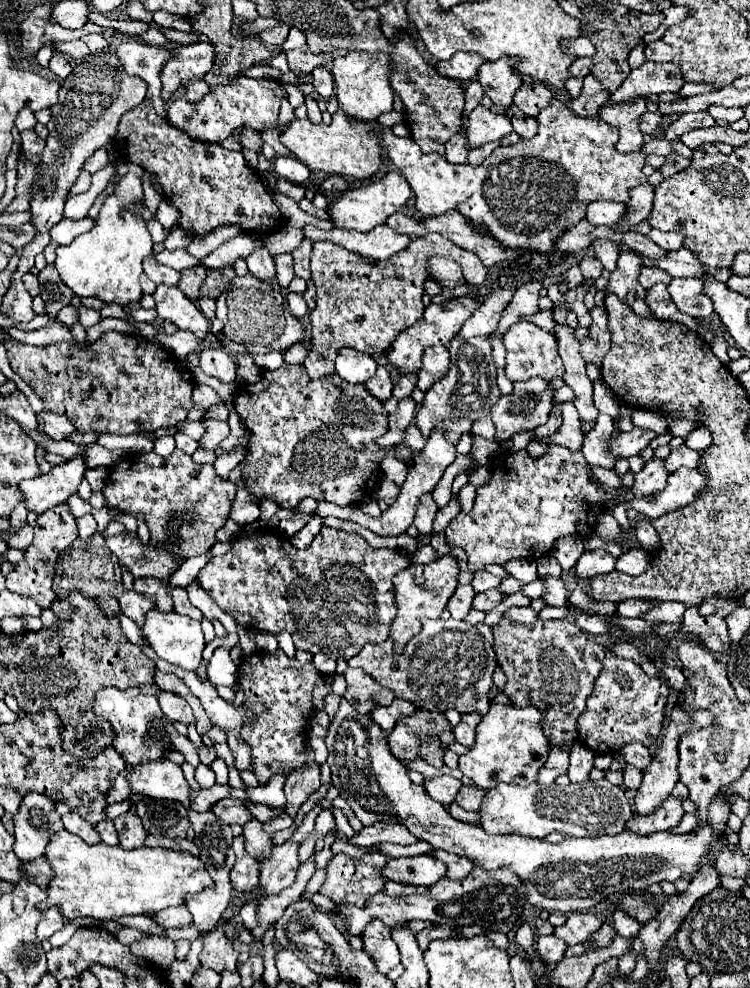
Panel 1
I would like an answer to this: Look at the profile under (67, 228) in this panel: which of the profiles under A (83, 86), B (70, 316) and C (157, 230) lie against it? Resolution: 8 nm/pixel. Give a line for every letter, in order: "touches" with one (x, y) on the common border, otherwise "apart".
A: touches (53, 227)
B: apart
C: apart

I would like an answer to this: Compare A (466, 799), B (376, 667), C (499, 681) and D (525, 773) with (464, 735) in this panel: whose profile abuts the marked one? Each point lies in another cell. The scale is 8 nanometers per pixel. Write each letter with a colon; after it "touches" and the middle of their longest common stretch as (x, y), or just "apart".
A: apart
B: touches (473, 711)
C: apart
D: touches (474, 734)

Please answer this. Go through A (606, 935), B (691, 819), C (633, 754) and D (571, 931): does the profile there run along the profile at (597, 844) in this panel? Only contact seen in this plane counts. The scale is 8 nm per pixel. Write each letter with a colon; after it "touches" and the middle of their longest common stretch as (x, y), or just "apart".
A: apart
B: touches (680, 833)
C: apart
D: touches (578, 911)

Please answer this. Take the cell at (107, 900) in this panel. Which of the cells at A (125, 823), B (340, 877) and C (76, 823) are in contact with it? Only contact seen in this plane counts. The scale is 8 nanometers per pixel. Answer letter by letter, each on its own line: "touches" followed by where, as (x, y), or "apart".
A: touches (129, 849)
B: apart
C: touches (79, 837)

